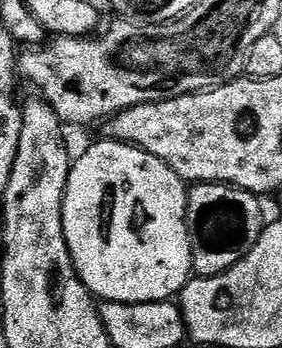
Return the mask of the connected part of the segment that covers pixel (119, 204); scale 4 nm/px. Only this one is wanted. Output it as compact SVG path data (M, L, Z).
M94 143L73 160L62 202L64 237L78 279L90 294L107 303L165 303L192 278L194 262L186 228L187 184L164 161L127 143Z

